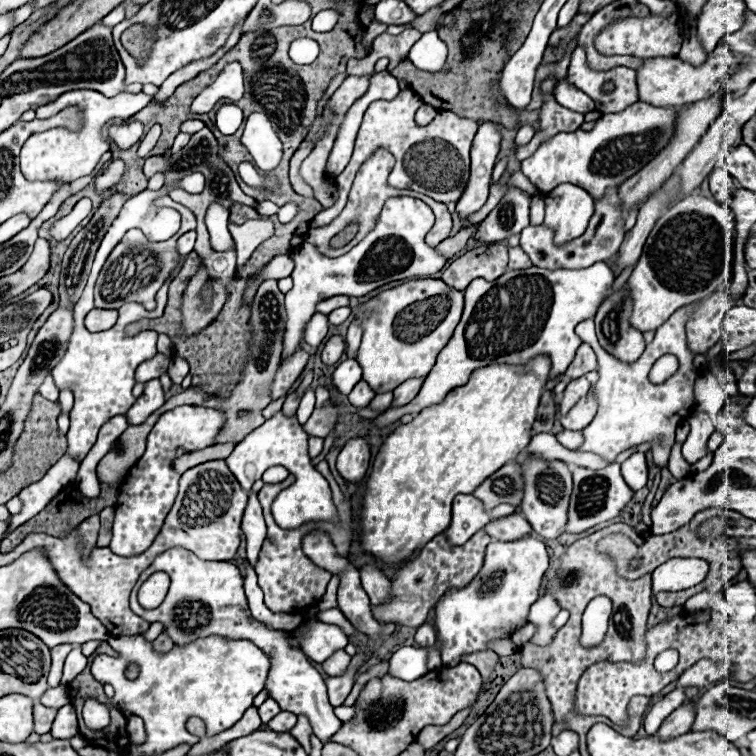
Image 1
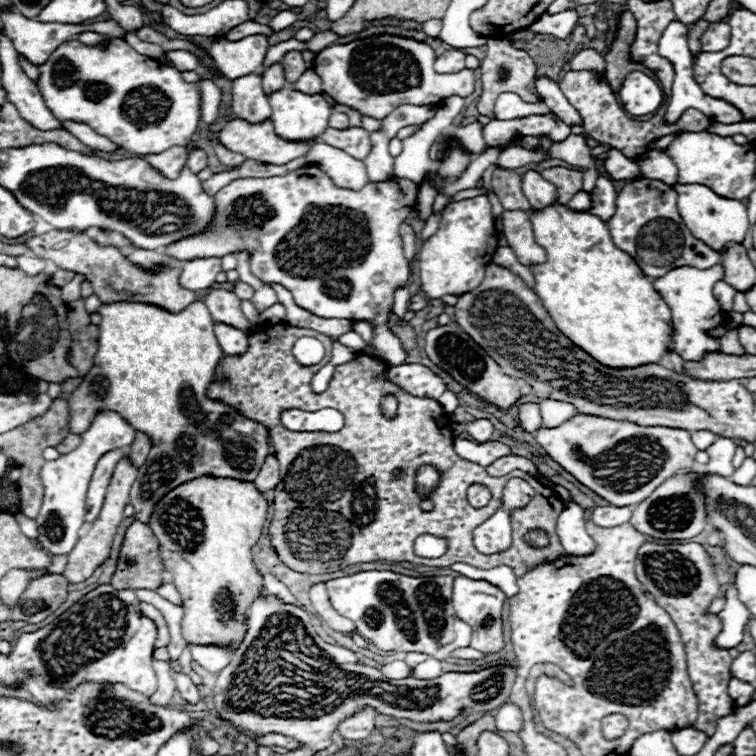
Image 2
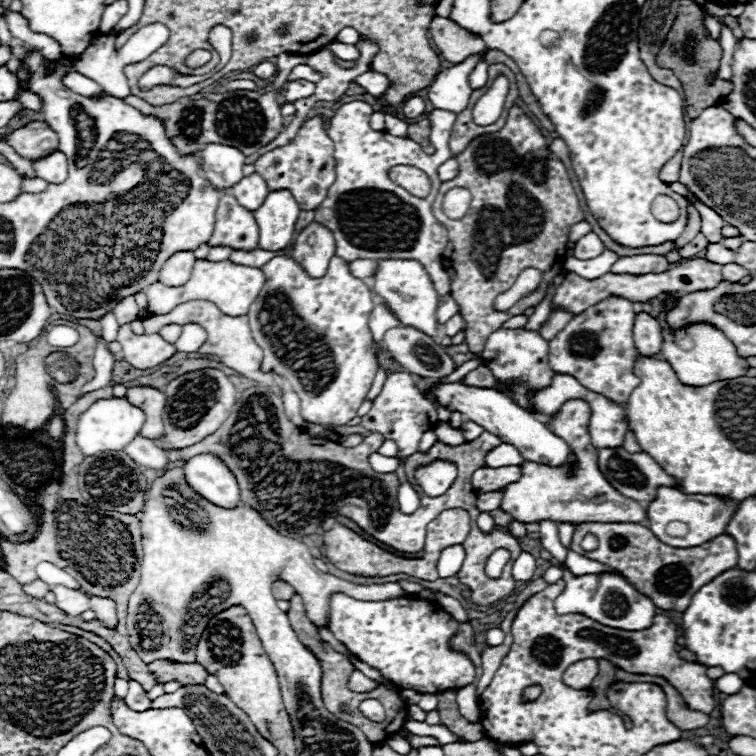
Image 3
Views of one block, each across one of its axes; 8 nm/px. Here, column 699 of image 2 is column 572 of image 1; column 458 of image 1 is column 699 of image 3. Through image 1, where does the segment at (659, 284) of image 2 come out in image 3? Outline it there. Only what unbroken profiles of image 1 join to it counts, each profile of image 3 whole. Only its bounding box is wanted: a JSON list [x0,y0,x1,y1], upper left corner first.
[658,294,748,386]

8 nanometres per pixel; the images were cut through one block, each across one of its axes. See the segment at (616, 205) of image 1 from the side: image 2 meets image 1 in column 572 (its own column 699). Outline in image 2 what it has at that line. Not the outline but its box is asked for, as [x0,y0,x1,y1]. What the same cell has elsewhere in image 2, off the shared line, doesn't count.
[606,178,720,278]

